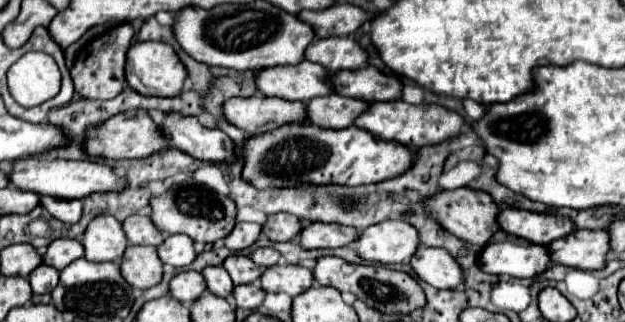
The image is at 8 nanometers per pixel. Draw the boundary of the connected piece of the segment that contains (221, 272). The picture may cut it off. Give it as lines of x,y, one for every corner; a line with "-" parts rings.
207,267
203,271
203,277
207,281
207,289
213,295
229,297
233,293
233,281
229,279
229,273
223,267

